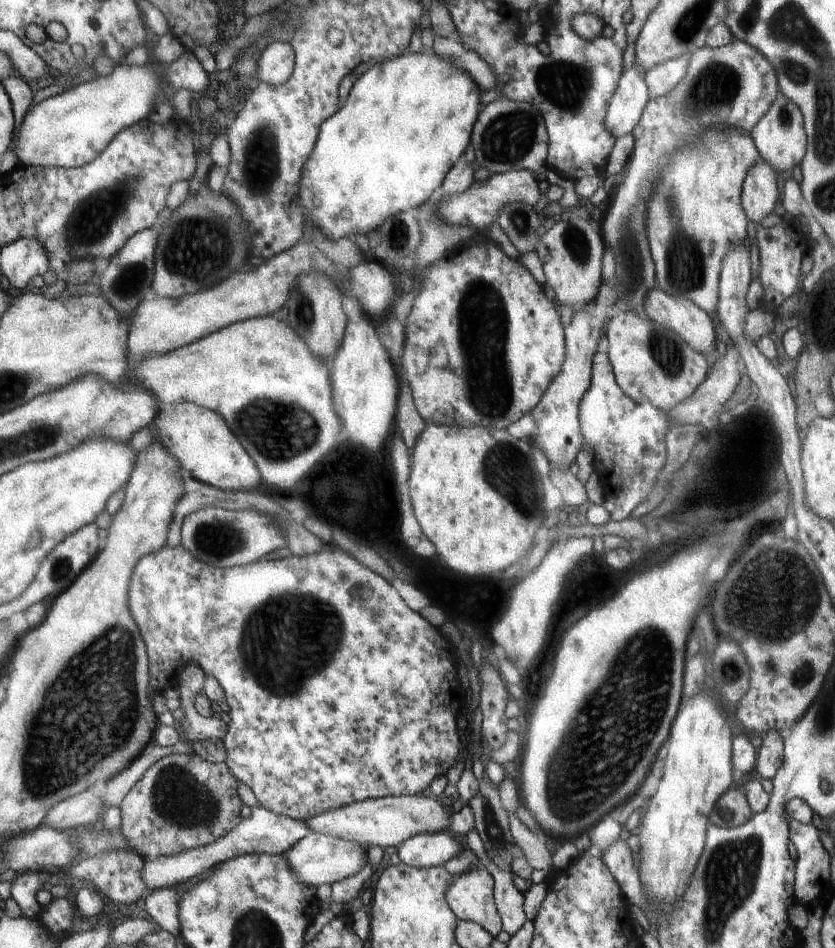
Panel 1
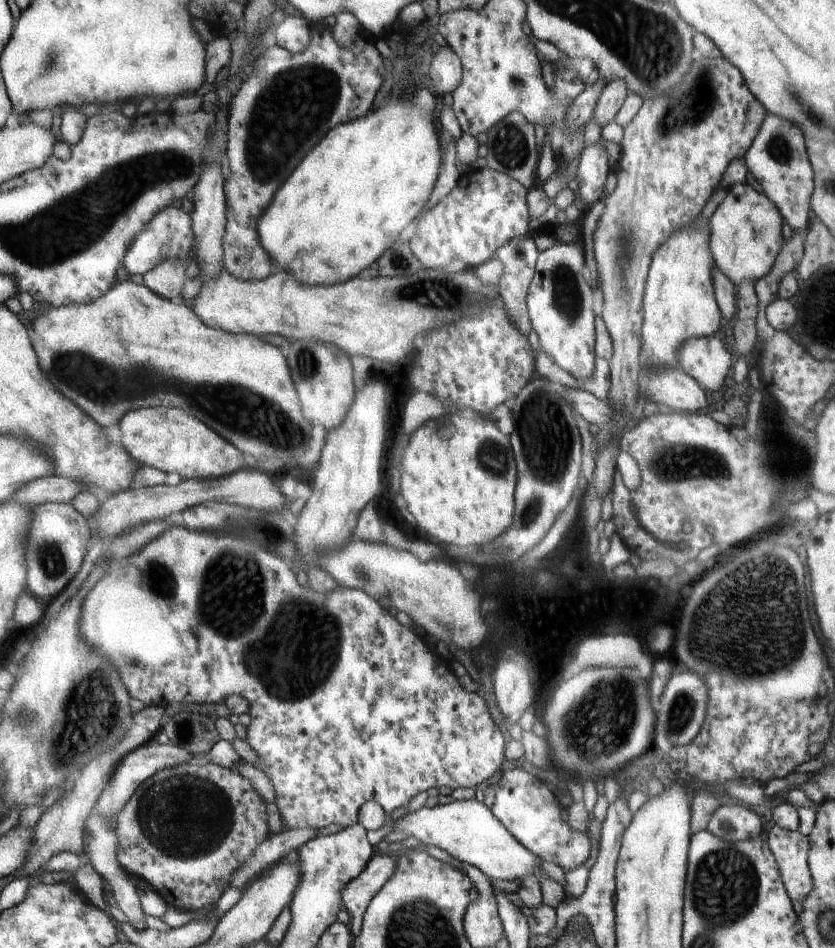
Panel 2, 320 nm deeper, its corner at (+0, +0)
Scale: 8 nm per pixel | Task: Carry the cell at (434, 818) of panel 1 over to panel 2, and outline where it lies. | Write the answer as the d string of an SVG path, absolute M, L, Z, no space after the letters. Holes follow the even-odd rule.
M475 799L454 801L433 808L422 807L406 814L404 818L387 822L395 824L395 830L403 830L409 836L414 835L422 842L422 847L432 845L441 848L464 864L479 868L492 881L520 881L533 877L540 882L546 875L542 871L542 860L526 848L514 834L500 822L494 813Z

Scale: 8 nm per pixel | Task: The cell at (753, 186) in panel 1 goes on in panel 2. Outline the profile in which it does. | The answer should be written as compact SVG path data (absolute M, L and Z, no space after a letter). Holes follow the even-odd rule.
M748 183L735 184L727 190L727 195L709 218L709 251L713 264L718 267L735 288L745 281L764 279L774 270L774 260L780 255L782 246L782 216L779 208L772 204L771 199L756 192Z

